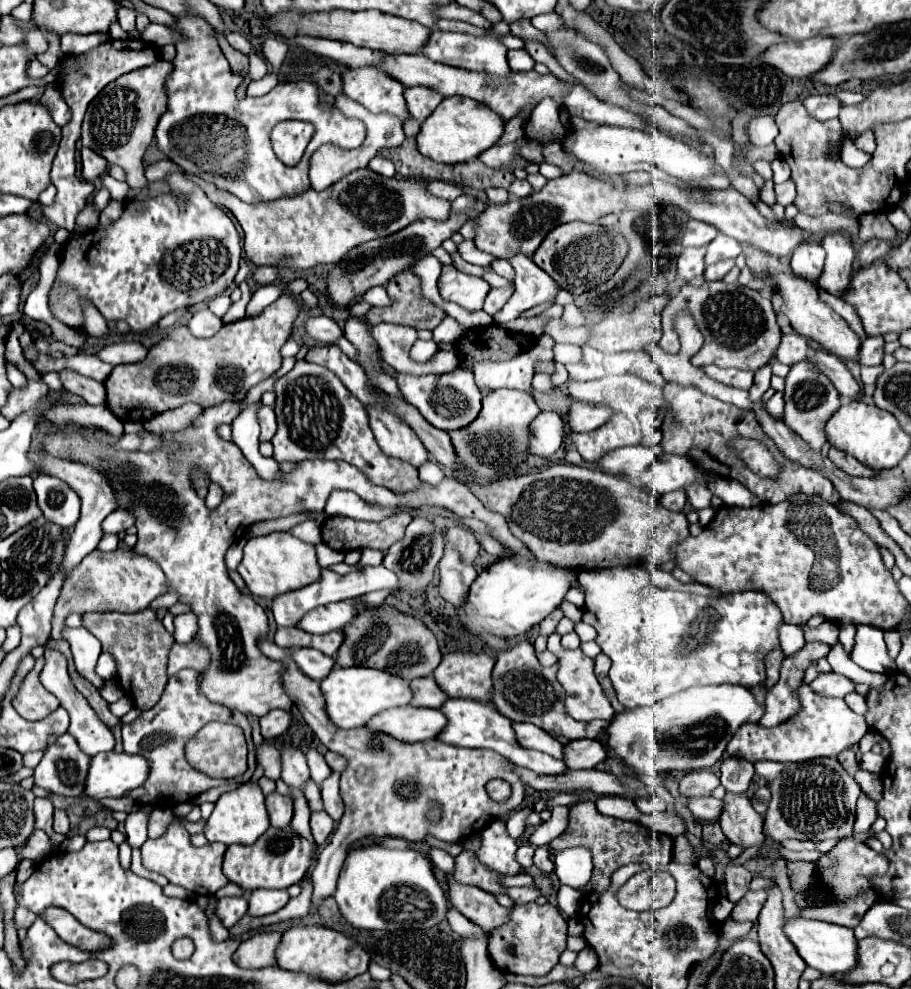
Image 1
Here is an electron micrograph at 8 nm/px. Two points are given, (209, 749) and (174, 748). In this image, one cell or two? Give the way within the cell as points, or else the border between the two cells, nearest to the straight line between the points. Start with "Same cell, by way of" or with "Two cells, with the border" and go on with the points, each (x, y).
Two cells, with the border (185, 747), (188, 762), (194, 768), (200, 770), (200, 772), (217, 779), (236, 779), (238, 777)

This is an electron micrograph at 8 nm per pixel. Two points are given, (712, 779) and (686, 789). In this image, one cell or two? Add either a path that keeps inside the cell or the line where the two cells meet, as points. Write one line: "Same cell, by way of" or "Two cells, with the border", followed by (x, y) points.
Same cell, by way of (701, 787)

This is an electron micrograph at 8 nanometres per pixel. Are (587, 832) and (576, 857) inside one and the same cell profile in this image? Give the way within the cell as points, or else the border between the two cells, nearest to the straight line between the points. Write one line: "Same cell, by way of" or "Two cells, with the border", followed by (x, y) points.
Two cells, with the border (553, 853), (576, 846), (585, 846), (590, 850), (593, 856), (593, 874), (589, 883), (581, 890)

